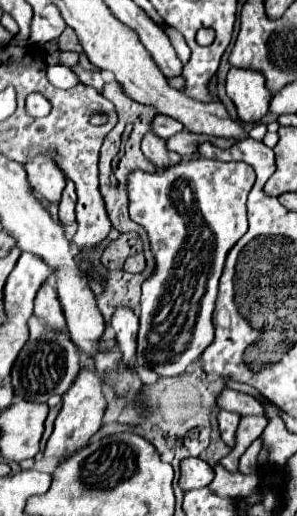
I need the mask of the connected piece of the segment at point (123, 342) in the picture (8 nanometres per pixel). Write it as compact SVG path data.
M121 305L117 307L111 325L117 333L117 349L123 349L123 357L127 357L127 365L135 365L135 337L137 337L137 329L139 329L139 315L127 307Z

